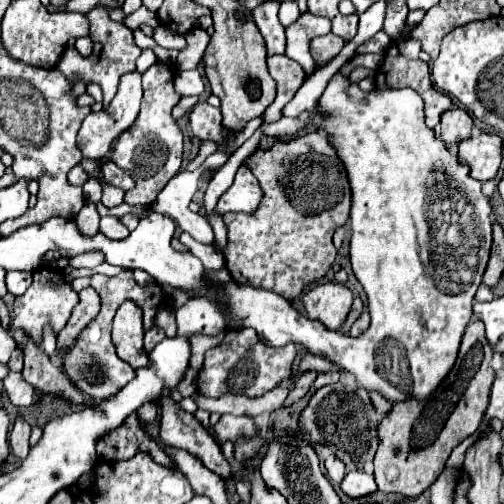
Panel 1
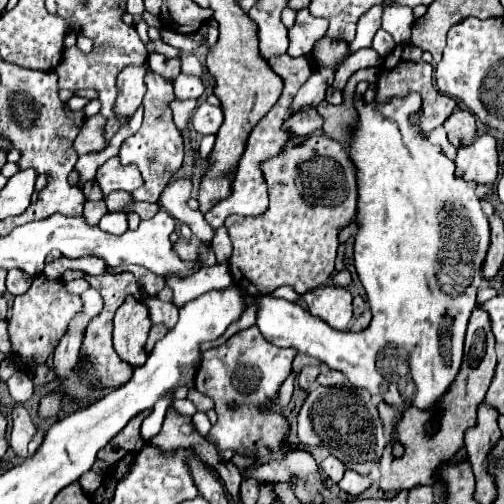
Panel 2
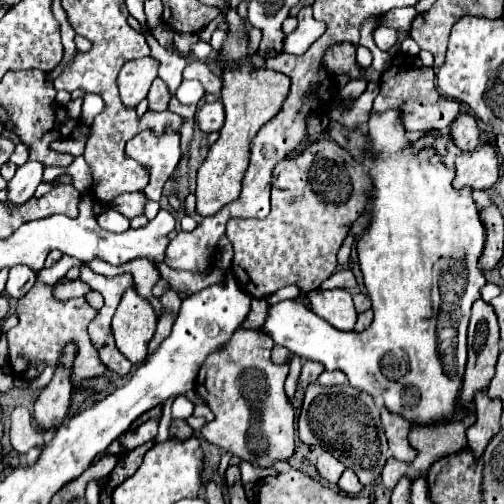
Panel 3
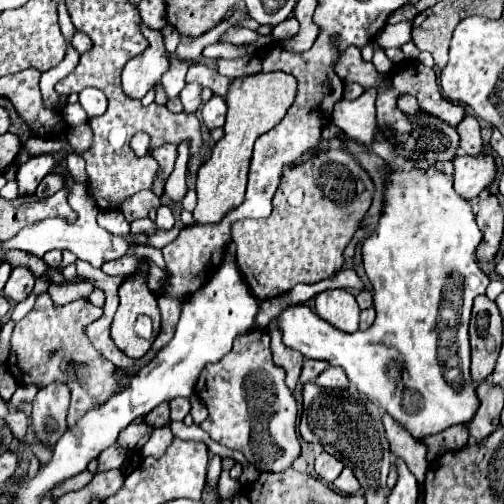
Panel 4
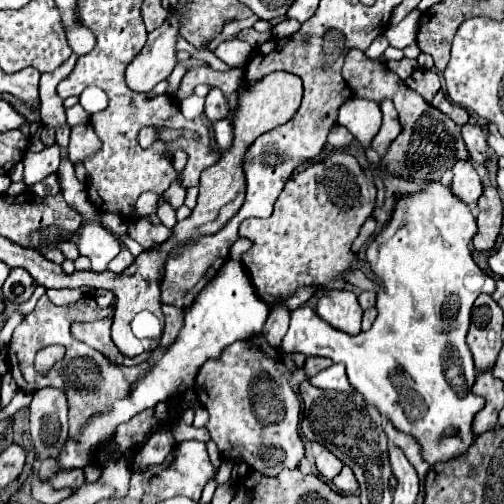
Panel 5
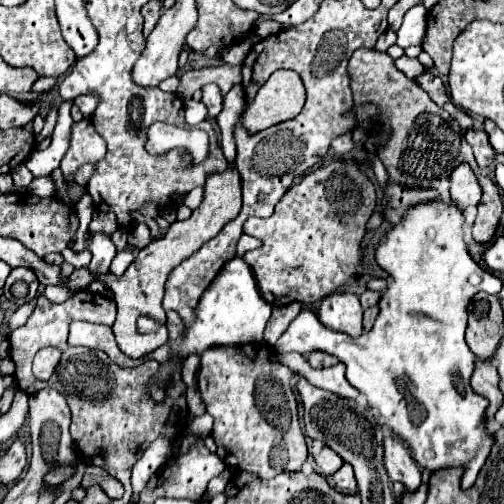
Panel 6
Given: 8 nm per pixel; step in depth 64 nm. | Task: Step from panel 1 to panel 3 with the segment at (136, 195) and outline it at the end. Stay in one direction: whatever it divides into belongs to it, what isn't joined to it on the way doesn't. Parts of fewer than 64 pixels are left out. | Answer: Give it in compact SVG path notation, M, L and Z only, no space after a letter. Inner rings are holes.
M156 78L150 92L148 92L148 102L150 102L150 110L166 110L168 108L168 100L170 100L170 92L166 88L166 84ZM144 130L136 134L126 144L126 154L140 164L144 164L150 172L150 184L142 192L150 200L160 200L162 188L172 176L182 152L180 152L180 136L176 132L168 132L168 136L154 136L152 132Z

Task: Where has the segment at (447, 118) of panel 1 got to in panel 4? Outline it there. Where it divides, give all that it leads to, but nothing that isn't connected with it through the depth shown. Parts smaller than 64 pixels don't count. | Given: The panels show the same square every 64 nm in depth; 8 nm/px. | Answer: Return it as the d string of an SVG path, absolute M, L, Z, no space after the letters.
M466 116L458 124L458 134L460 134L460 146L468 156L480 156L484 150L484 142L480 138L480 124L474 116Z

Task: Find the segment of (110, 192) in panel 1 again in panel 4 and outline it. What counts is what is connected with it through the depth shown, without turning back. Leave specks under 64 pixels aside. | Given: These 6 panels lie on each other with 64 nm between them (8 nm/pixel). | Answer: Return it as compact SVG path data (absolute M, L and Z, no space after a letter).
M144 190L144 192L138 192L136 196L128 198L124 202L124 208L120 208L120 210L126 216L126 220L132 222L136 218L148 218L152 208L160 208L160 198L152 190Z

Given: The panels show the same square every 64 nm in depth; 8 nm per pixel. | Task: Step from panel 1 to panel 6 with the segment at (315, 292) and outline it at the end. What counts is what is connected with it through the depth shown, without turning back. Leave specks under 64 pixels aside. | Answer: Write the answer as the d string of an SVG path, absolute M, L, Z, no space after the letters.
M334 292L320 302L318 310L320 322L336 332L346 332L350 336L362 334L362 306L358 296L350 292Z

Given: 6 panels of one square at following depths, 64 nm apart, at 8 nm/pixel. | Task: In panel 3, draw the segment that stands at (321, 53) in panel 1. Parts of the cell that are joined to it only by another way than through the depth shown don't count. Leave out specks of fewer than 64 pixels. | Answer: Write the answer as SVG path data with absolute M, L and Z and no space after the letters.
M348 42L338 44L336 48L330 48L328 56L324 58L324 64L326 64L328 72L334 76L348 74L352 80L356 80L356 78L366 80L364 68L358 66L358 62L356 62L356 46L348 44Z

